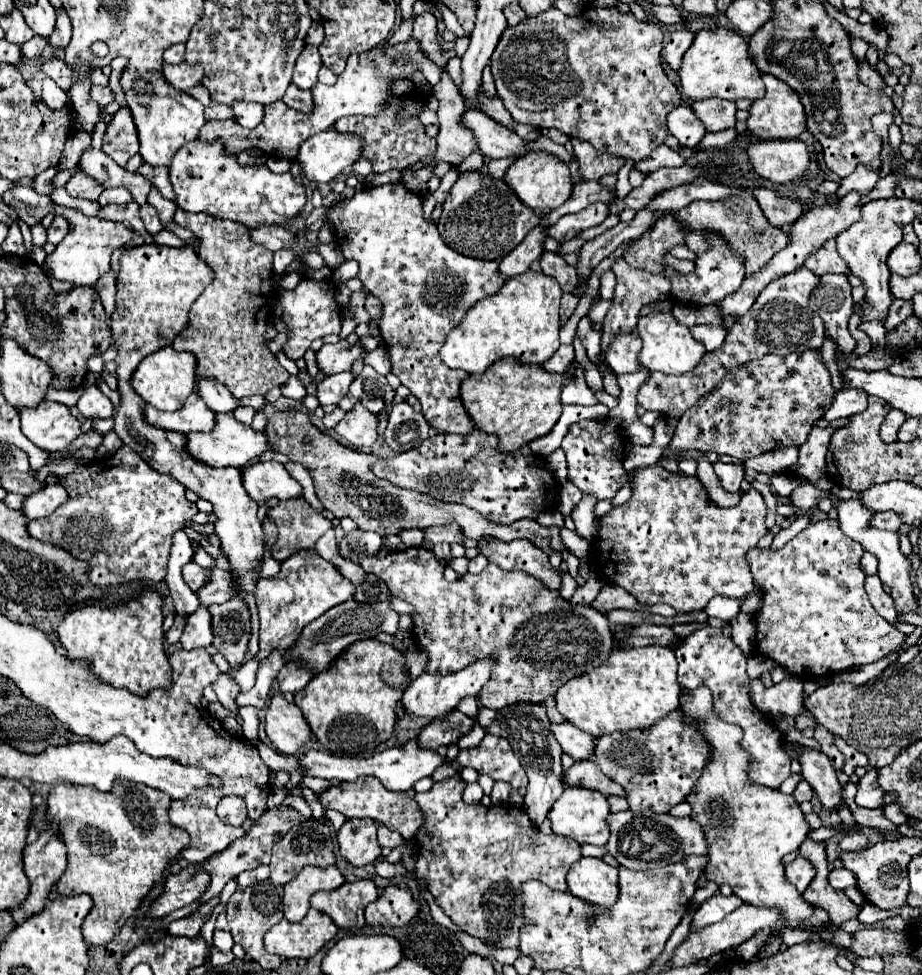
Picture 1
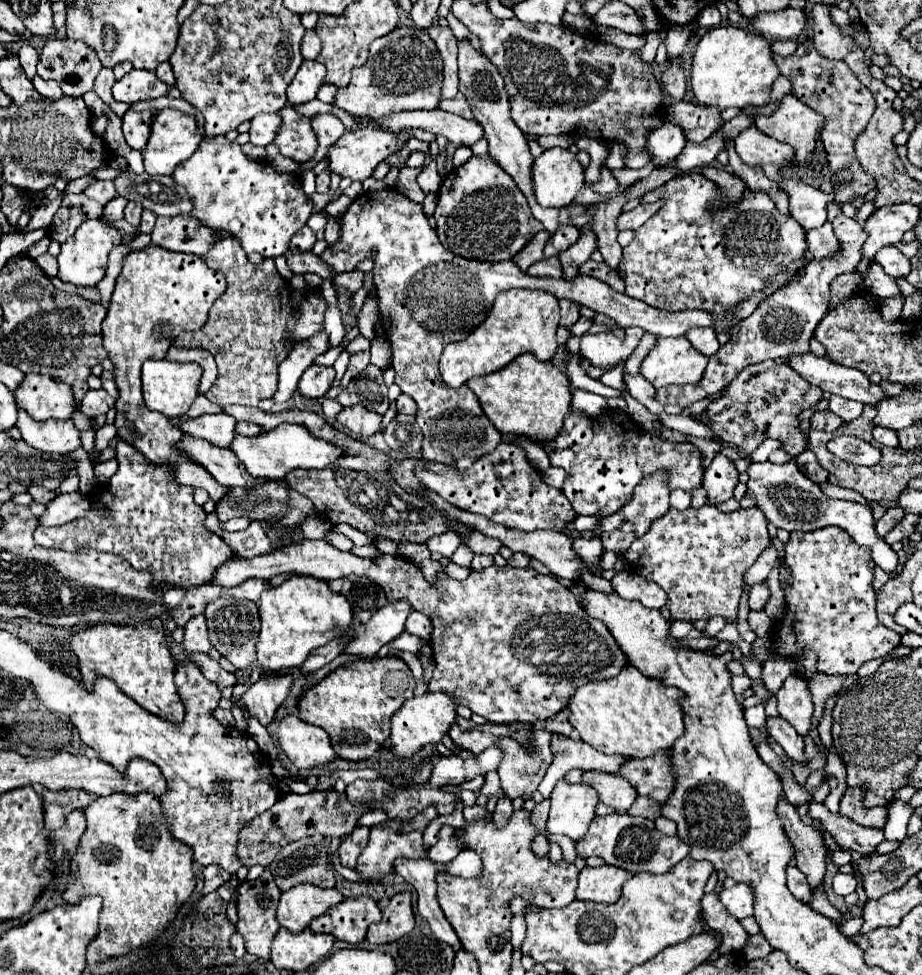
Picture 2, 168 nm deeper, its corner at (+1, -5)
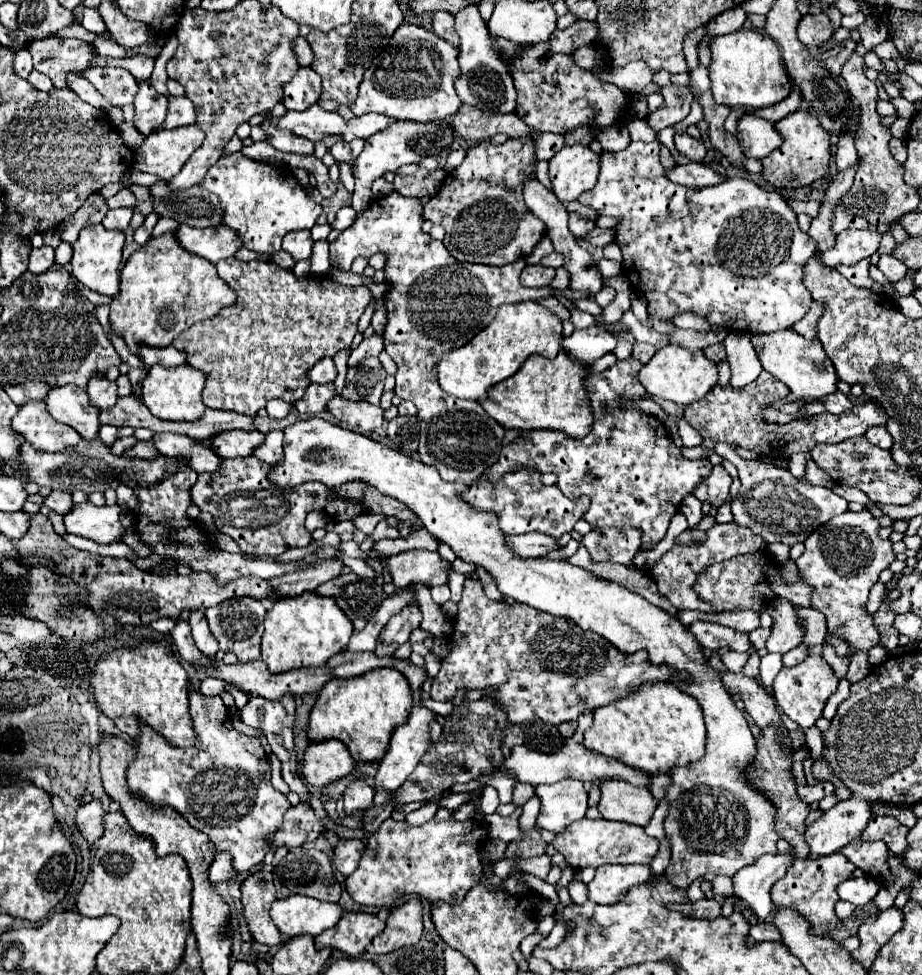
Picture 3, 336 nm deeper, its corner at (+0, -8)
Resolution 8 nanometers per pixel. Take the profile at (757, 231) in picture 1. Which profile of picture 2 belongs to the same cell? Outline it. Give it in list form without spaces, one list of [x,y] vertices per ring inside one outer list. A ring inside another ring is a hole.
[[[703,167],[701,173],[703,173],[707,179],[715,181],[715,183],[721,187],[721,191],[725,191],[729,203],[737,203],[737,201],[741,199],[743,191],[747,189],[743,179],[739,179],[737,175],[725,171],[725,169],[717,169],[717,167]]]

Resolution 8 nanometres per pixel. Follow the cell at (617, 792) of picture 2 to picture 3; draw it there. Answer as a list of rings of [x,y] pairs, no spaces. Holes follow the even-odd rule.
[[[616,780],[602,782],[600,786],[602,796],[598,802],[598,810],[606,820],[646,826],[648,820],[652,818],[652,812],[658,806],[658,802],[646,788],[638,788],[628,782]]]

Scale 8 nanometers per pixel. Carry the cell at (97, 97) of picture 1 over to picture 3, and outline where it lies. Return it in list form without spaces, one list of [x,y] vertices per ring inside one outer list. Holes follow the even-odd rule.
[[[96,66],[94,70],[90,70],[90,74],[86,74],[86,80],[90,80],[96,86],[96,90],[102,92],[102,96],[114,106],[132,104],[138,92],[138,82],[126,68]]]

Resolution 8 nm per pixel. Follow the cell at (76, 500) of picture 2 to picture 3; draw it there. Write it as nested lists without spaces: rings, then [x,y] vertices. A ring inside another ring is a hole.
[[[82,502],[82,504],[74,504],[70,508],[70,512],[66,512],[62,516],[62,520],[64,520],[66,532],[70,532],[70,534],[78,534],[78,536],[90,538],[94,542],[114,542],[124,532],[124,526],[118,520],[120,512],[122,512],[122,508],[118,504],[114,504],[114,506],[94,506],[92,502]]]

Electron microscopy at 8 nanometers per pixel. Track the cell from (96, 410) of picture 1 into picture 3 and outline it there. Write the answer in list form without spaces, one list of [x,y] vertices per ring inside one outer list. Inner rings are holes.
[[[92,378],[88,382],[88,390],[86,392],[90,396],[90,404],[96,406],[98,410],[110,410],[118,400],[116,384],[108,382],[106,378]]]

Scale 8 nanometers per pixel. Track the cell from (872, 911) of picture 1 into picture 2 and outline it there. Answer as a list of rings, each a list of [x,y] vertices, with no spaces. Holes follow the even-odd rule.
[[[857,917],[857,919],[849,919],[847,923],[839,925],[839,931],[841,931],[845,937],[853,937],[853,935],[859,933],[859,927],[861,927],[861,917]]]

